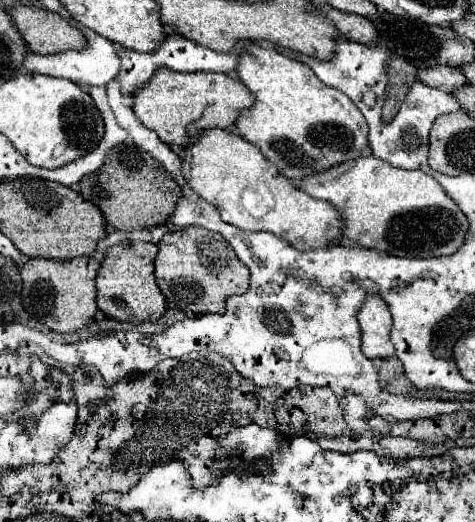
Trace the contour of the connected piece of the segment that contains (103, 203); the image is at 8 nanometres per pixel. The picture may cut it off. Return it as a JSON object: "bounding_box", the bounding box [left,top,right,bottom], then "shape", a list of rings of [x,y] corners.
{"bounding_box":[80,146,182,230],"shape":[[[118,146],[108,152],[106,162],[98,174],[82,178],[80,194],[102,210],[108,226],[116,230],[148,230],[168,222],[182,190],[164,170],[164,166],[148,156],[148,152],[132,146],[130,150]]]}

